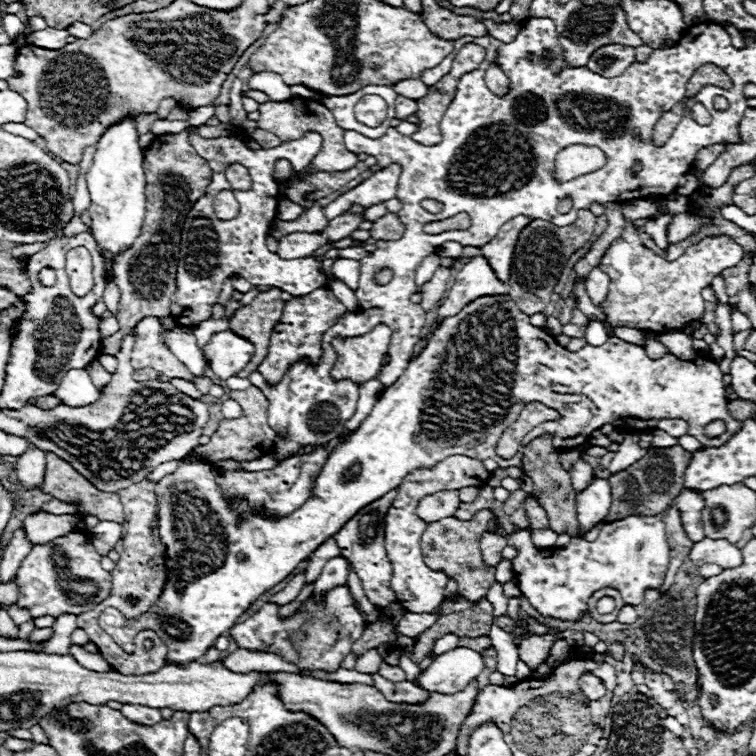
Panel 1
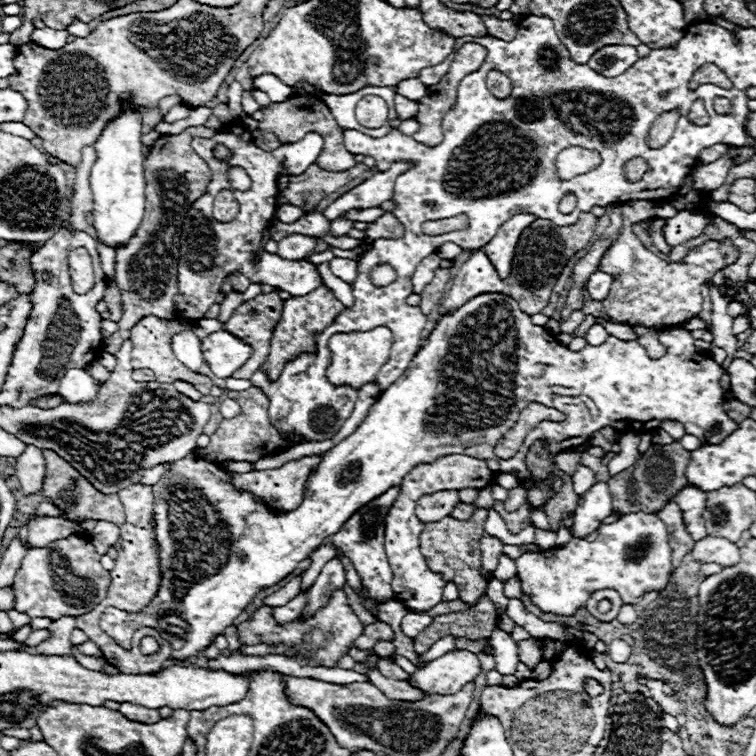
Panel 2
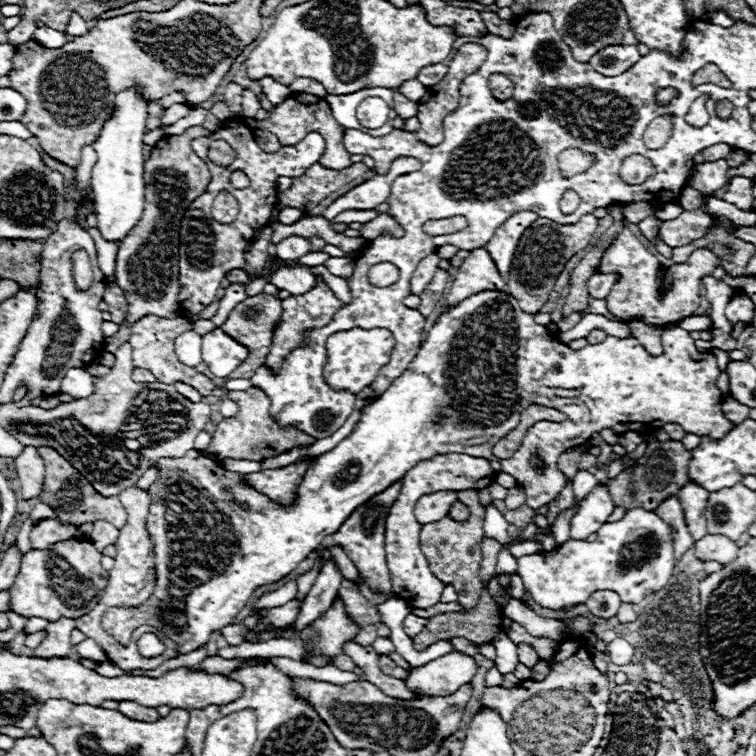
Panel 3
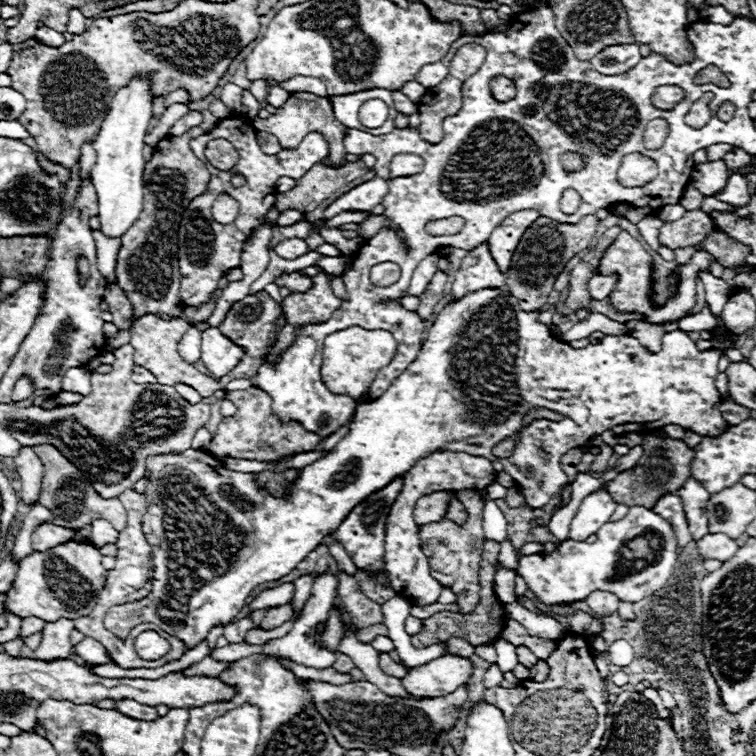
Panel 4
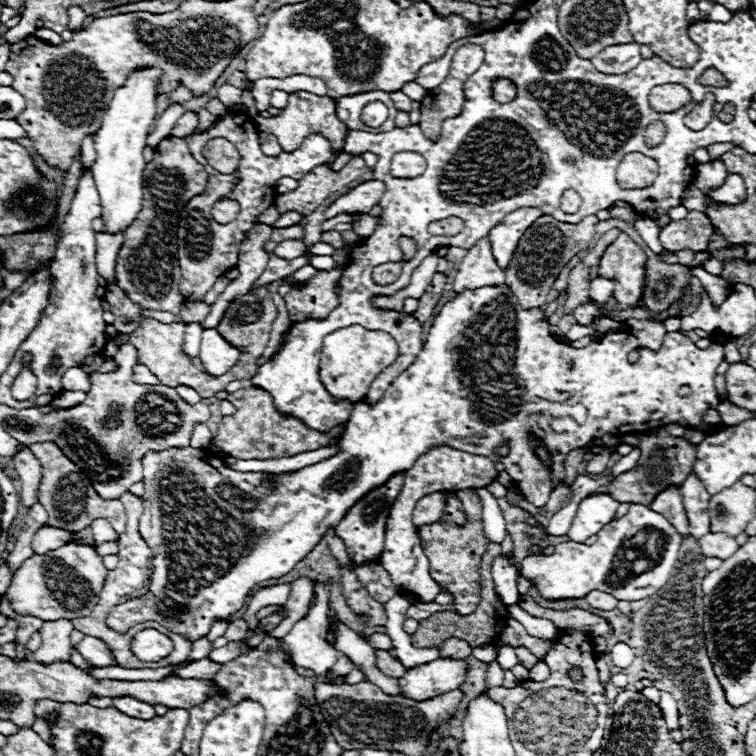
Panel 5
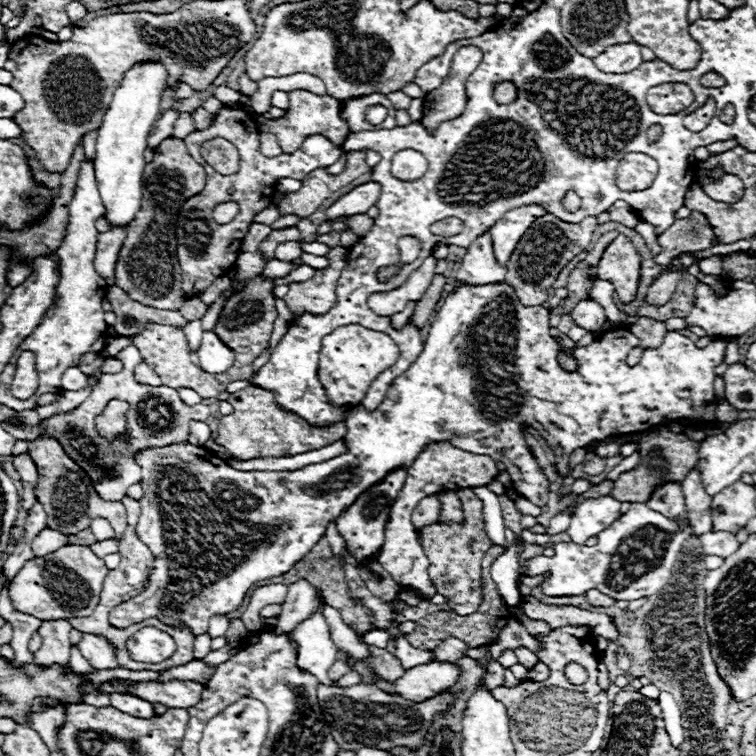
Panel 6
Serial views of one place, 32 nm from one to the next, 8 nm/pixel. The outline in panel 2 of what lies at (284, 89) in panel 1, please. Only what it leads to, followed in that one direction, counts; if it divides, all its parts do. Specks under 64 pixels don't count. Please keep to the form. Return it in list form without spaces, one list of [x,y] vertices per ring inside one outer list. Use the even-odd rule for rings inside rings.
[[[260,74],[252,78],[252,88],[266,92],[272,102],[284,102],[292,96],[292,88],[286,86],[278,76],[272,76],[272,74]]]

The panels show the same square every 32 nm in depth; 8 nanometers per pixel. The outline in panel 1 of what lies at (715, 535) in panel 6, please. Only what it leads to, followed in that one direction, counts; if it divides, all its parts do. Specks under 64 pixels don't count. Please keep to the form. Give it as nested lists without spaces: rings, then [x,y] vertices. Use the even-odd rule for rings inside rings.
[[[704,538],[704,540],[700,540],[700,542],[696,542],[692,546],[690,560],[696,566],[716,562],[722,568],[738,568],[742,564],[742,552],[734,544],[730,544],[726,540]]]

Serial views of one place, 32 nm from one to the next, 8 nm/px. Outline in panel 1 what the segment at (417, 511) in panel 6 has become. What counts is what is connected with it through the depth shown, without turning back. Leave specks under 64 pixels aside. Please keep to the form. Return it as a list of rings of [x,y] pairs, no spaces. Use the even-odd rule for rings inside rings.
[[[436,492],[436,496],[424,496],[424,500],[418,504],[418,516],[428,524],[454,516],[460,506],[458,494],[460,492]]]

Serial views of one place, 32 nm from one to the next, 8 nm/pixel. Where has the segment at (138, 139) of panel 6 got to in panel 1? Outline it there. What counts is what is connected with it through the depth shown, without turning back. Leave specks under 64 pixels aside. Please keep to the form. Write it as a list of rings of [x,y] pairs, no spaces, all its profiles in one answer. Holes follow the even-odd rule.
[[[134,118],[110,126],[96,144],[94,162],[86,174],[86,184],[90,192],[90,218],[92,236],[102,250],[112,252],[112,258],[126,252],[128,244],[140,236],[140,228],[146,216],[146,196],[144,196],[144,152],[138,146],[138,132]]]

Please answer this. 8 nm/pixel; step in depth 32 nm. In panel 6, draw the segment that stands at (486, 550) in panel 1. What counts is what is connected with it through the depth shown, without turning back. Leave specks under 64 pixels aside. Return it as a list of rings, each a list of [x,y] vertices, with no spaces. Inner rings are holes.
[[[492,544],[492,550],[488,550],[486,556],[484,556],[484,584],[482,584],[482,602],[480,602],[480,608],[472,616],[456,616],[454,612],[434,612],[434,614],[418,620],[416,622],[416,630],[406,636],[408,642],[414,648],[432,650],[432,648],[436,648],[446,638],[458,638],[458,640],[466,642],[470,648],[484,646],[484,644],[494,644],[498,640],[498,634],[502,632],[502,628],[510,620],[510,610],[504,604],[504,600],[500,598],[500,594],[496,590],[496,584],[490,578],[490,566],[496,560],[496,556],[500,556],[502,552],[504,552],[502,546]]]

